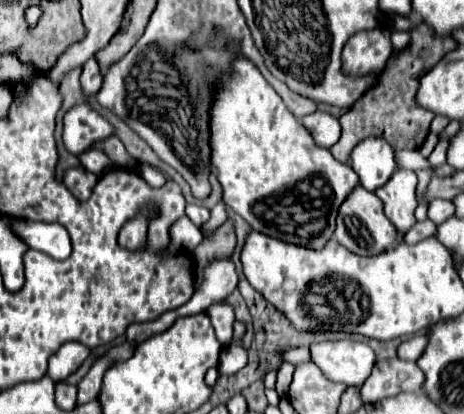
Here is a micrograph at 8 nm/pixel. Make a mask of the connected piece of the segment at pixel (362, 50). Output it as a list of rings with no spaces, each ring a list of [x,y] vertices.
[[[387,29],[361,31],[353,35],[343,49],[343,69],[351,75],[377,71],[391,57],[393,47]]]

